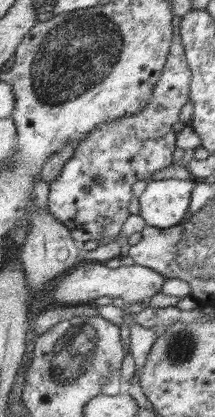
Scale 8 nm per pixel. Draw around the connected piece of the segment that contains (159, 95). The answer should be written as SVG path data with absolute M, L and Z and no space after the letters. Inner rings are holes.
M174 16L174 35L170 44L170 51L161 71L161 77L157 80L157 85L153 89L153 97L149 98L143 110L135 115L125 115L123 119L111 119L101 123L99 127L93 129L79 145L75 148L73 158L63 166L59 176L50 182L48 192L48 210L57 221L63 223L69 229L70 236L77 242L84 243L87 240L113 240L121 235L121 230L125 220L131 216L129 213L129 200L133 191L131 186L137 180L147 181L153 172L160 171L173 164L173 153L175 152L177 133L172 130L175 123L180 122L179 115L181 109L188 102L191 84L191 71L187 66L183 45L180 37L181 16ZM95 178L101 178L101 183L95 184Z

